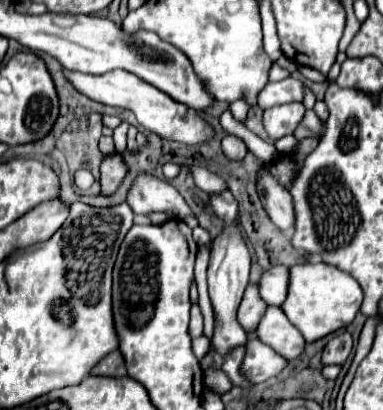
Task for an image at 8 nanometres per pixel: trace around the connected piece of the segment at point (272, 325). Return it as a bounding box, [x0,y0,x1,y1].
[257,306,305,360]

